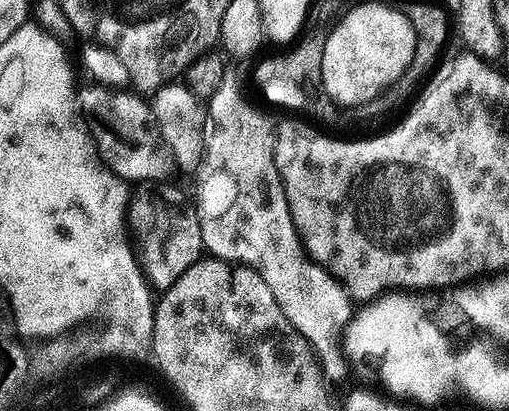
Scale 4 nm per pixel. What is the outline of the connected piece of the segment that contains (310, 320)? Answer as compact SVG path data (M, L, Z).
M234 74L226 75L224 82L220 84L220 90L209 100L208 108L210 108L210 112L208 111L208 120L212 125L212 131L208 136L206 155L203 156L202 164L196 173L196 179L198 179L198 202L196 201L196 211L199 218L203 249L205 249L211 257L220 260L228 260L232 264L244 264L246 267L256 270L256 274L260 274L260 278L264 278L264 282L268 282L268 290L272 290L272 295L276 298L276 306L280 306L280 310L284 310L284 318L288 318L288 322L292 322L292 326L296 326L296 330L300 330L302 337L307 340L311 348L314 349L319 361L324 365L325 371L329 373L331 377L344 375L347 361L344 359L344 352L340 347L340 343L346 326L350 323L350 317L352 315L350 303L352 303L352 297L337 277L333 276L330 272L325 272L324 269L306 253L306 247L302 244L302 241L298 239L298 231L292 222L292 214L288 210L286 191L284 190L282 179L276 170L276 162L274 161L275 121L270 121L256 105L249 104L249 102L246 101L246 96L242 93L242 88L238 85L238 80L234 77Z

